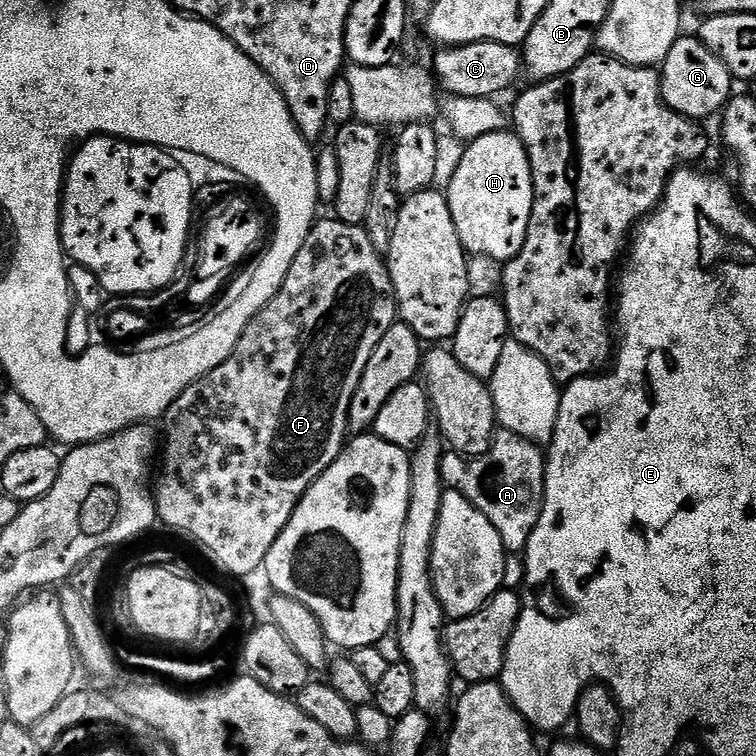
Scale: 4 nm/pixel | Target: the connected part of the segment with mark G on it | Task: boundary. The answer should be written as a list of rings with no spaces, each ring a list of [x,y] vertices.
[[[681,34],[670,46],[663,64],[659,65],[660,89],[664,104],[690,120],[704,122],[707,116],[723,113],[734,95],[734,77],[722,62],[700,40],[699,35]]]

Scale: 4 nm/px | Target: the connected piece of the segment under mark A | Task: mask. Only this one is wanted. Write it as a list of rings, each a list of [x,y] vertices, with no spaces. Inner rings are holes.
[[[500,430],[492,437],[492,443],[481,456],[469,459],[467,456],[461,456],[459,452],[445,451],[440,463],[440,473],[449,489],[462,493],[479,512],[486,514],[486,518],[490,518],[490,526],[498,530],[498,538],[502,538],[505,549],[509,553],[520,554],[528,547],[530,534],[534,534],[534,526],[542,514],[545,463],[546,456],[541,445],[532,444],[513,432]]]

